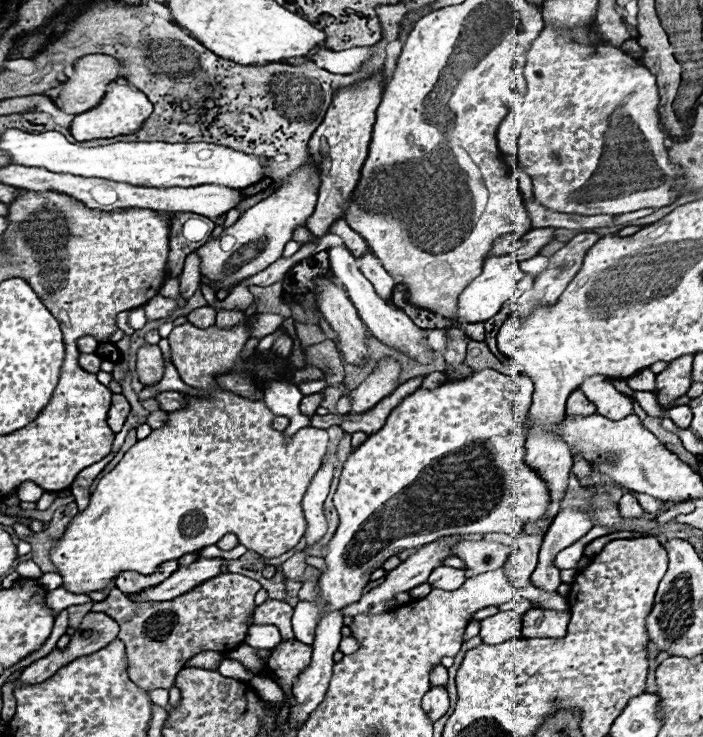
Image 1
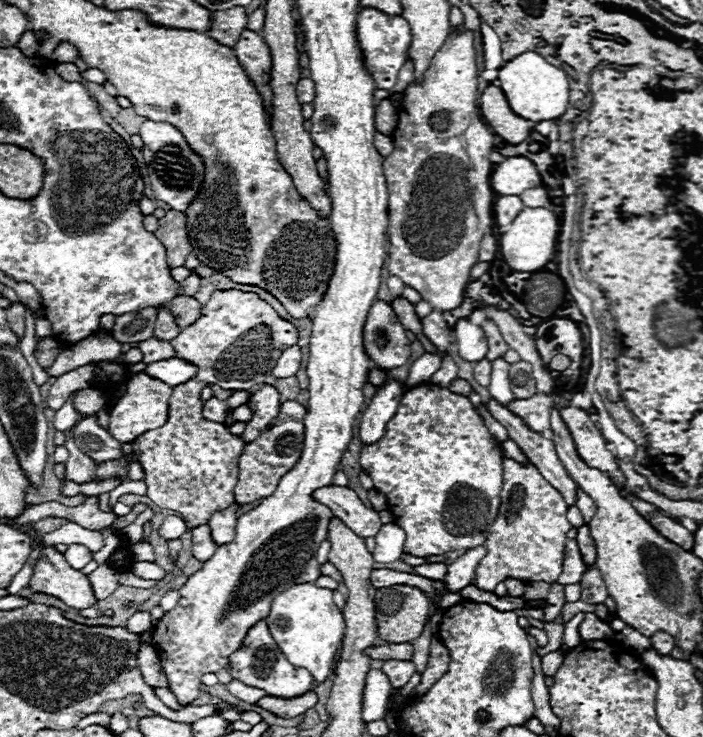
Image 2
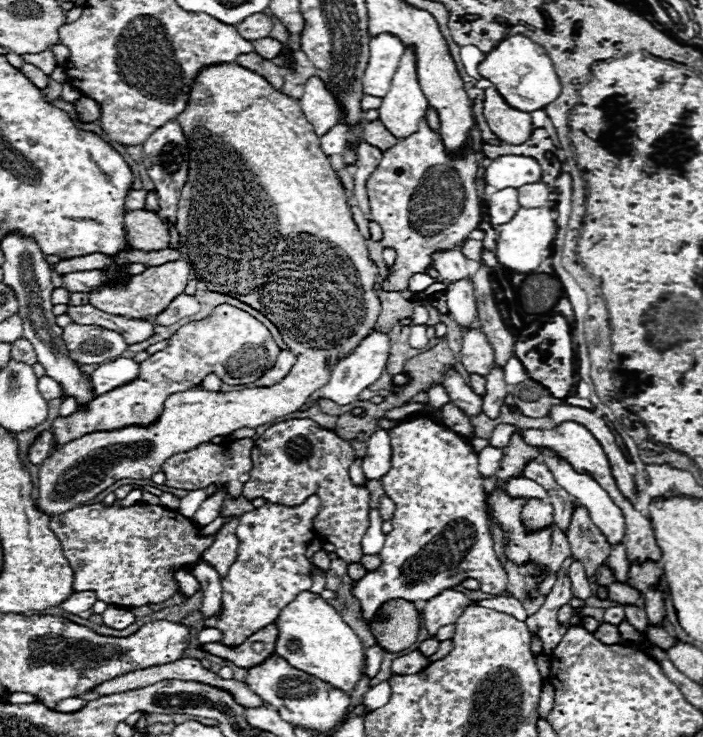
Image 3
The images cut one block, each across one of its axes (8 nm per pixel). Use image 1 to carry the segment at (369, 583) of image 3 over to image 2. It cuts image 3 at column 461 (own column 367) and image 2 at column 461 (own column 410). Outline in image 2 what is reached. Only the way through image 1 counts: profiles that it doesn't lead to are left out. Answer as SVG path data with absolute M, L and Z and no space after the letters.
M416 386L400 398L398 412L386 424L384 436L374 444L362 446L360 466L372 476L374 488L388 498L394 524L406 532L404 552L426 558L486 542L488 528L500 510L502 456L500 442L488 432L470 398L440 386Z

